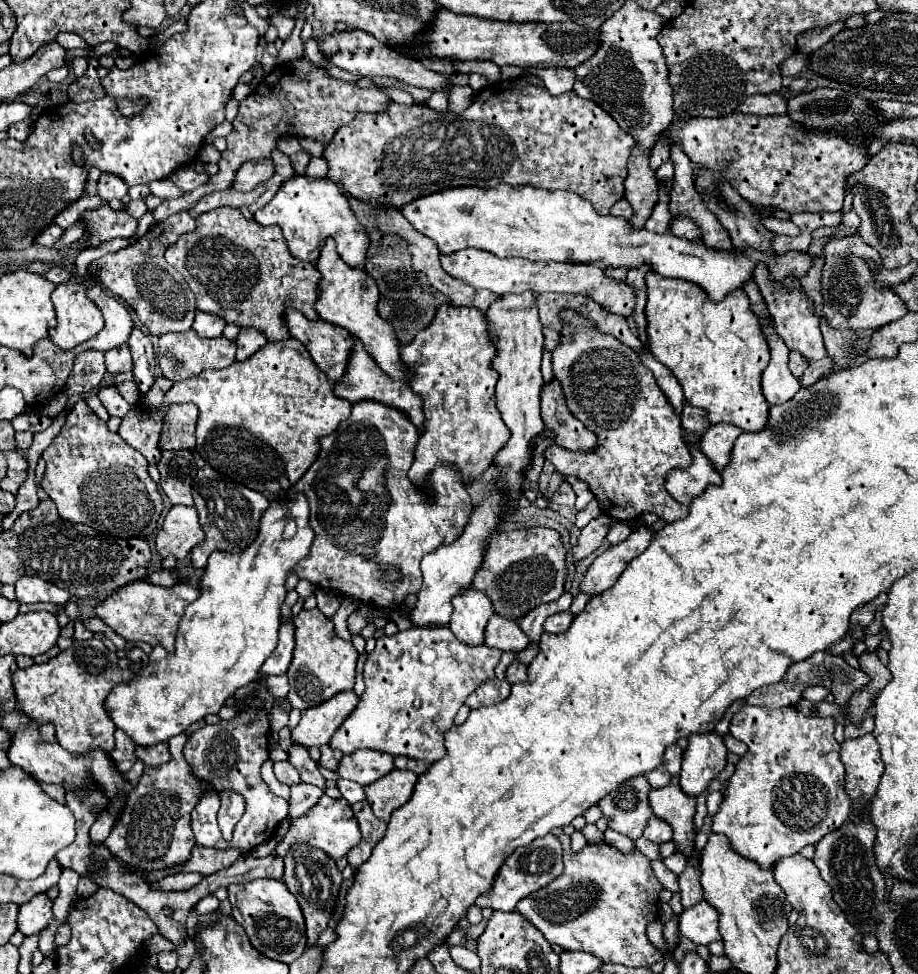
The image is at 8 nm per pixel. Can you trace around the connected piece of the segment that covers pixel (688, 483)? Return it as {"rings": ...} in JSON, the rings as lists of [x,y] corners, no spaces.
{"rings":[[[689,446],[693,464],[685,470],[669,472],[665,480],[667,492],[681,504],[689,506],[693,498],[701,496],[709,484],[721,484],[721,474],[713,468],[713,464],[699,452],[697,446]]]}

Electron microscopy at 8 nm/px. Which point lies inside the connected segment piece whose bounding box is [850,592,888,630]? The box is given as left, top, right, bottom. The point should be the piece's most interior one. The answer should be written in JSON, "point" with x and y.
{"point":[863,616]}

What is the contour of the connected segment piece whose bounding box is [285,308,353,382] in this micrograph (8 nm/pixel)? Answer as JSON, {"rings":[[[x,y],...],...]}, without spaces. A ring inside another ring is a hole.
{"rings":[[[293,308],[287,310],[285,320],[291,336],[301,344],[305,344],[315,364],[333,382],[343,380],[347,370],[347,360],[353,350],[353,338],[349,336],[349,332],[325,320],[311,322],[299,310]]]}

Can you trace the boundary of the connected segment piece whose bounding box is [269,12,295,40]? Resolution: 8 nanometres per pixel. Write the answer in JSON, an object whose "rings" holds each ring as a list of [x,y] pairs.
{"rings":[[[275,14],[275,16],[271,16],[269,18],[273,24],[275,24],[275,28],[277,28],[277,32],[279,32],[279,38],[289,38],[291,36],[291,30],[293,30],[293,26],[295,26],[295,20],[291,20],[291,18],[285,18],[283,14]]]}

